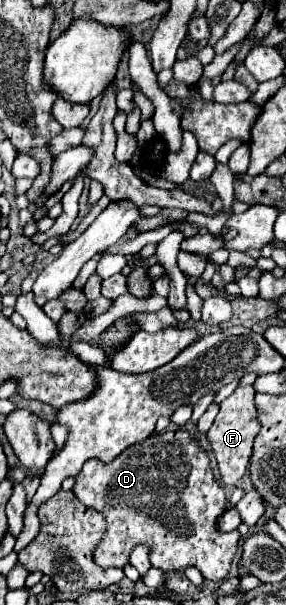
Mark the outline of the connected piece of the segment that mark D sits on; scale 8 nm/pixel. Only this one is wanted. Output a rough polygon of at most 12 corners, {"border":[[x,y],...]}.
{"border":[[187,431],[89,459],[73,493],[105,513],[93,559],[195,565],[223,581],[239,531]]}

